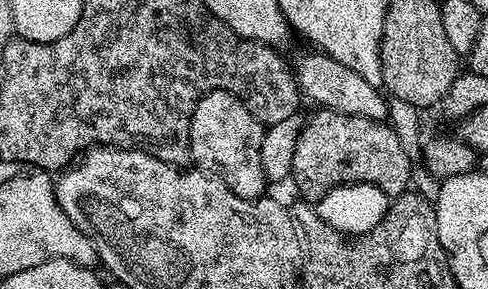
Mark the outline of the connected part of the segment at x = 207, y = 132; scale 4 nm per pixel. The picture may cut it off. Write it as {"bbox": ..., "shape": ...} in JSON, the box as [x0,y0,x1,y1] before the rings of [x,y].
{"bbox":[190,91,268,199],"shape":[[[213,91],[202,97],[190,122],[190,157],[201,170],[219,178],[232,193],[257,199],[268,187],[258,147],[264,125],[238,95]]]}

